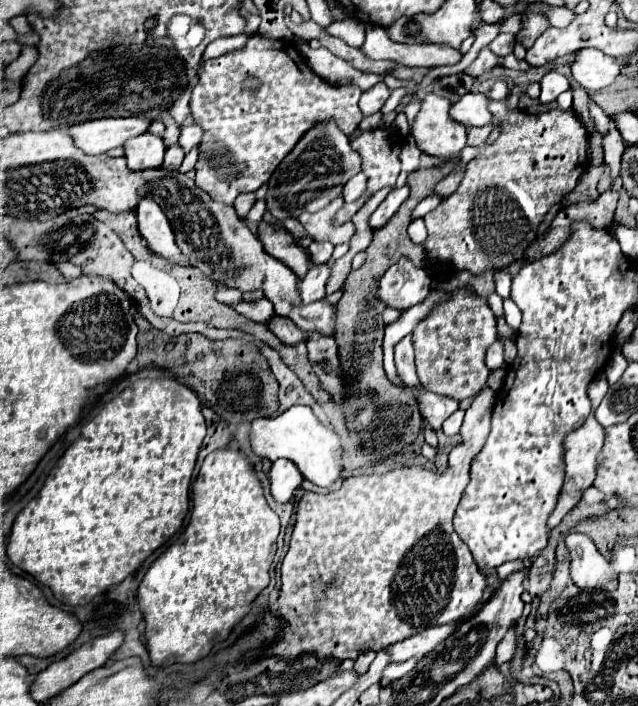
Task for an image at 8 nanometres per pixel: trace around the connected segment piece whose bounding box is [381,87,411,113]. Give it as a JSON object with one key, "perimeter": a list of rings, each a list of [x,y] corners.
{"perimeter":[[[401,87],[401,89],[395,89],[395,91],[391,91],[391,97],[385,101],[385,105],[381,107],[381,113],[391,113],[399,103],[401,103],[401,99],[405,97],[405,95],[409,95],[411,91],[409,89],[405,89],[405,87]]]}

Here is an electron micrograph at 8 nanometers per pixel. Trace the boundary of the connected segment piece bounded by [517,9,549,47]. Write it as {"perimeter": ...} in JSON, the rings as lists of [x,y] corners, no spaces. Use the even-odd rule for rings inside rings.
{"perimeter":[[[527,9],[523,13],[523,29],[519,31],[517,39],[525,45],[531,47],[531,43],[535,43],[535,39],[545,31],[545,27],[549,27],[549,21],[535,9]]]}

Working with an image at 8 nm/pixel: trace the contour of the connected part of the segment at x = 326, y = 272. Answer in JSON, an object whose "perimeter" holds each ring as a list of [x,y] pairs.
{"perimeter":[[[323,263],[323,265],[313,265],[307,273],[305,279],[299,281],[299,291],[301,291],[301,299],[303,303],[311,303],[311,301],[319,301],[325,297],[325,285],[331,277],[331,263]]]}

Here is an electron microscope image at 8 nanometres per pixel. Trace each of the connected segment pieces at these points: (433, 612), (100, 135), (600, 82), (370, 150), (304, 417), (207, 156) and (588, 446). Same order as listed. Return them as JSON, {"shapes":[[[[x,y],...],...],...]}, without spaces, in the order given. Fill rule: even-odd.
{"shapes":[[[[487,385],[483,387],[483,391],[475,397],[473,405],[465,411],[465,421],[461,427],[461,443],[451,451],[451,465],[445,473],[431,473],[429,469],[423,467],[397,467],[391,469],[387,473],[373,473],[373,475],[353,475],[347,477],[341,485],[341,489],[331,491],[331,493],[305,493],[297,505],[297,523],[289,541],[289,551],[285,553],[283,565],[281,565],[281,595],[277,599],[275,605],[271,605],[271,611],[275,611],[283,621],[285,621],[285,629],[281,631],[281,635],[287,635],[287,639],[283,639],[283,643],[279,643],[279,647],[275,647],[275,651],[271,651],[271,655],[277,657],[287,657],[287,655],[299,655],[299,651],[315,651],[315,655],[319,657],[327,657],[327,659],[357,659],[357,655],[361,651],[381,651],[383,647],[389,647],[397,641],[403,641],[411,635],[417,635],[419,631],[427,629],[427,627],[435,627],[435,625],[443,625],[443,623],[459,623],[461,619],[465,619],[467,615],[471,615],[475,611],[475,607],[479,605],[479,601],[483,599],[483,593],[487,589],[487,575],[481,573],[481,569],[477,567],[477,563],[473,561],[473,555],[469,551],[469,547],[461,541],[461,537],[453,531],[453,515],[455,515],[455,507],[459,505],[459,499],[469,483],[469,465],[471,459],[475,455],[475,451],[479,451],[479,447],[483,447],[483,439],[487,439],[487,427],[491,421],[491,411],[493,411],[493,403],[495,403],[495,391]],[[335,581],[333,587],[327,587],[327,583]]],[[[119,117],[119,119],[95,119],[95,121],[87,121],[87,123],[79,123],[75,127],[69,127],[69,135],[75,139],[75,145],[85,151],[87,155],[103,155],[115,147],[121,147],[127,139],[139,137],[143,133],[147,133],[151,121],[143,119],[143,117]]],[[[583,49],[577,53],[571,71],[573,71],[573,79],[581,87],[597,91],[615,81],[615,77],[621,71],[621,65],[615,57],[599,49]]],[[[377,127],[353,137],[351,147],[361,155],[361,171],[369,179],[369,195],[383,187],[395,187],[397,175],[401,171],[399,133],[387,127]]],[[[293,405],[275,419],[255,419],[251,427],[251,445],[259,457],[267,457],[271,461],[279,457],[291,459],[307,481],[321,487],[331,487],[343,471],[345,449],[339,433],[323,425],[307,405]]],[[[253,35],[243,49],[203,61],[199,81],[193,87],[191,97],[191,113],[195,117],[195,123],[205,131],[199,145],[199,161],[195,165],[195,183],[199,185],[199,189],[209,193],[211,199],[233,205],[239,193],[257,191],[269,181],[275,167],[295,147],[303,131],[307,131],[307,127],[311,127],[313,123],[335,117],[339,127],[347,135],[355,133],[357,125],[363,119],[357,105],[359,97],[361,91],[355,91],[355,87],[331,87],[331,83],[323,83],[323,79],[319,79],[319,75],[315,75],[315,71],[307,67],[307,61],[301,57],[291,41]],[[247,75],[259,75],[259,79],[263,79],[263,87],[255,93],[241,89],[241,81]]],[[[591,413],[585,423],[573,431],[569,437],[567,437],[567,451],[565,451],[565,483],[563,483],[563,491],[559,495],[559,503],[549,519],[551,523],[551,529],[557,527],[561,523],[561,519],[579,503],[581,495],[585,493],[585,489],[589,489],[593,485],[593,479],[595,479],[595,473],[597,473],[597,455],[599,451],[603,449],[603,441],[605,441],[605,429],[603,425],[595,419],[595,415]]]]}

